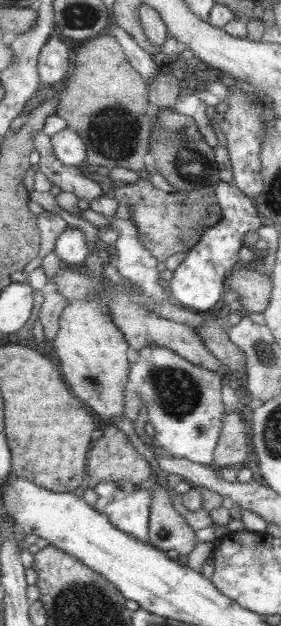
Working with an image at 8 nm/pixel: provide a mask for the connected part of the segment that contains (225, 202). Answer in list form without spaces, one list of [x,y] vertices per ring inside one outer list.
[[[216,180],[215,197],[221,210],[220,220],[205,229],[196,244],[185,252],[184,259],[171,272],[173,275],[169,282],[169,295],[173,302],[195,312],[205,313],[218,302],[218,298],[227,290],[224,284],[226,276],[238,266],[236,260],[242,246],[242,236],[261,226],[261,218],[254,208],[252,198],[244,195],[232,183]]]

